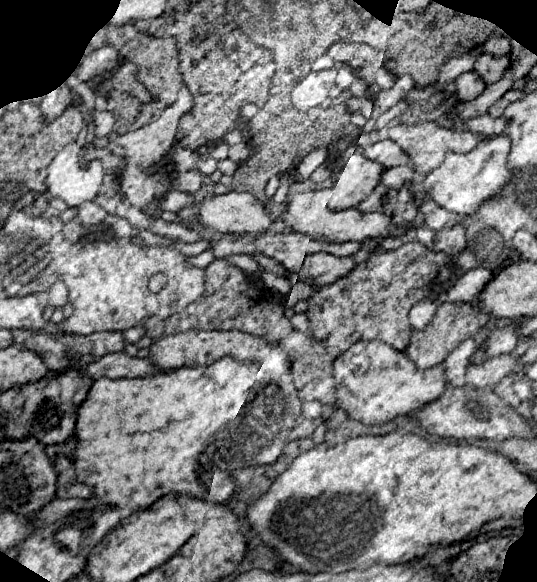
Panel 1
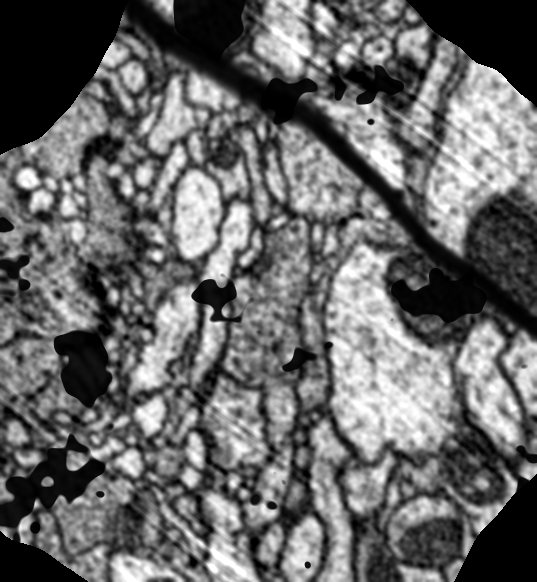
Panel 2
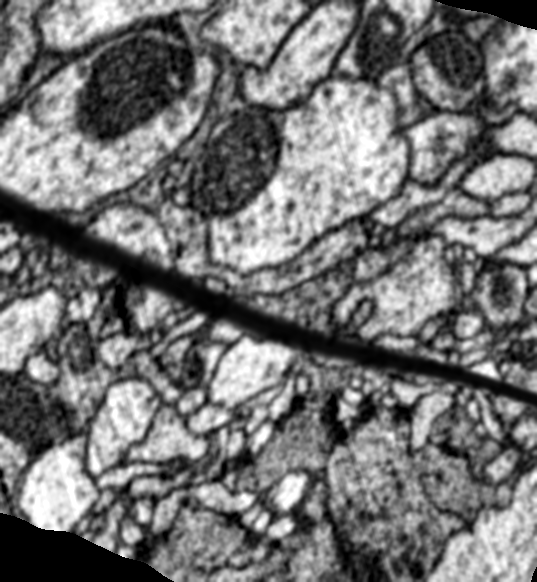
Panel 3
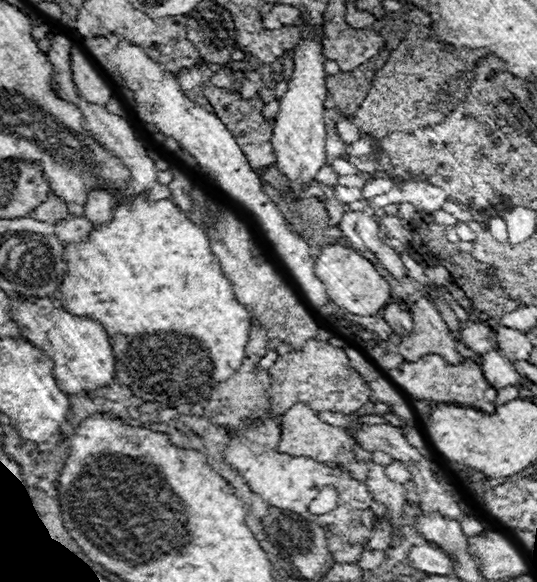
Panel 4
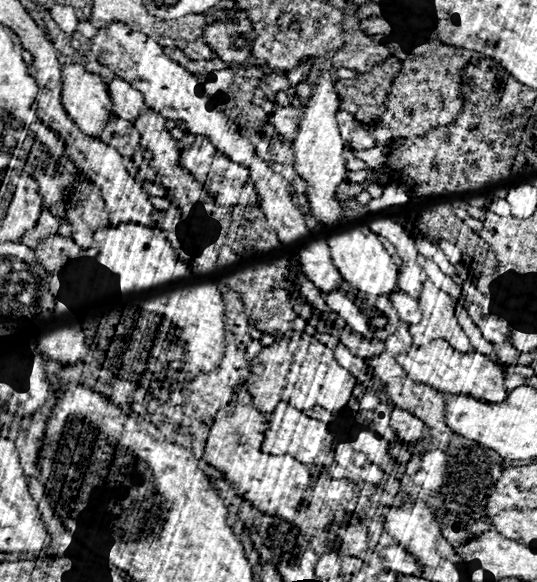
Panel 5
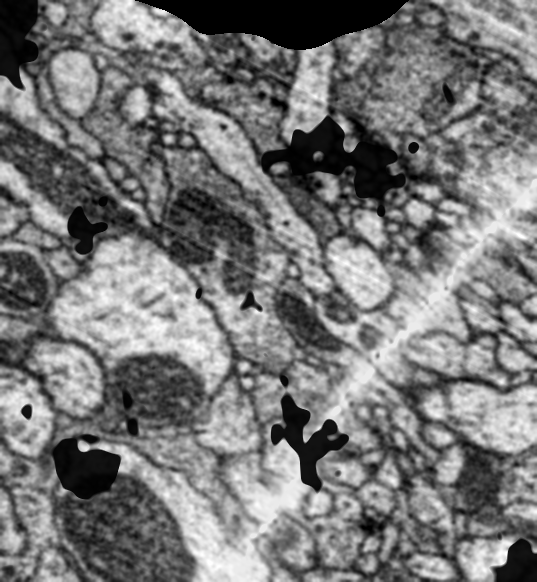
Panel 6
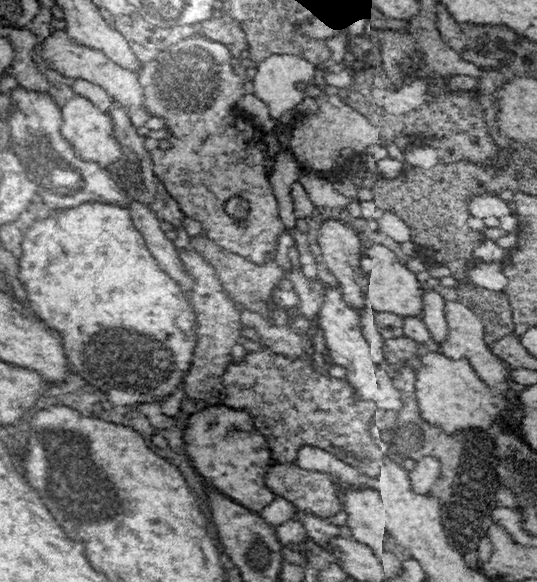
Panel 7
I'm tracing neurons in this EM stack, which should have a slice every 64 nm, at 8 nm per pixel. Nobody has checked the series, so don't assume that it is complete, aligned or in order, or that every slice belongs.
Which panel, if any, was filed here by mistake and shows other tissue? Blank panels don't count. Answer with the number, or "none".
none

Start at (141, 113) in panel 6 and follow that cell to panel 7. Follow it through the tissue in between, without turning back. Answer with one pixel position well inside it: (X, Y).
(97, 94)

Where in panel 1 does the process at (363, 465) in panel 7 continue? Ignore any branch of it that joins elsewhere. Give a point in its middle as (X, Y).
(374, 301)

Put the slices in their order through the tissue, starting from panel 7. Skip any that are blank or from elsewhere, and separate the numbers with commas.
7, 1, 3, 2, 5, 4, 6

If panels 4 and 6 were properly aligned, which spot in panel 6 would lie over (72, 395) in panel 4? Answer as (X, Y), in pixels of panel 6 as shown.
(58, 410)

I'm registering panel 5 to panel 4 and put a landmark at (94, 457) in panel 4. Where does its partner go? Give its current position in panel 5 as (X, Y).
(82, 445)

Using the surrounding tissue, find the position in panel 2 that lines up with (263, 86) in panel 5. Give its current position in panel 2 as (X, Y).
(147, 465)

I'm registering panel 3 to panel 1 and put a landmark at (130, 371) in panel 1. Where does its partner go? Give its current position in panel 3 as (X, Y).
(372, 212)

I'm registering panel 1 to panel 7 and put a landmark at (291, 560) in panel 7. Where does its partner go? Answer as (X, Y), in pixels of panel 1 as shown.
(499, 387)

